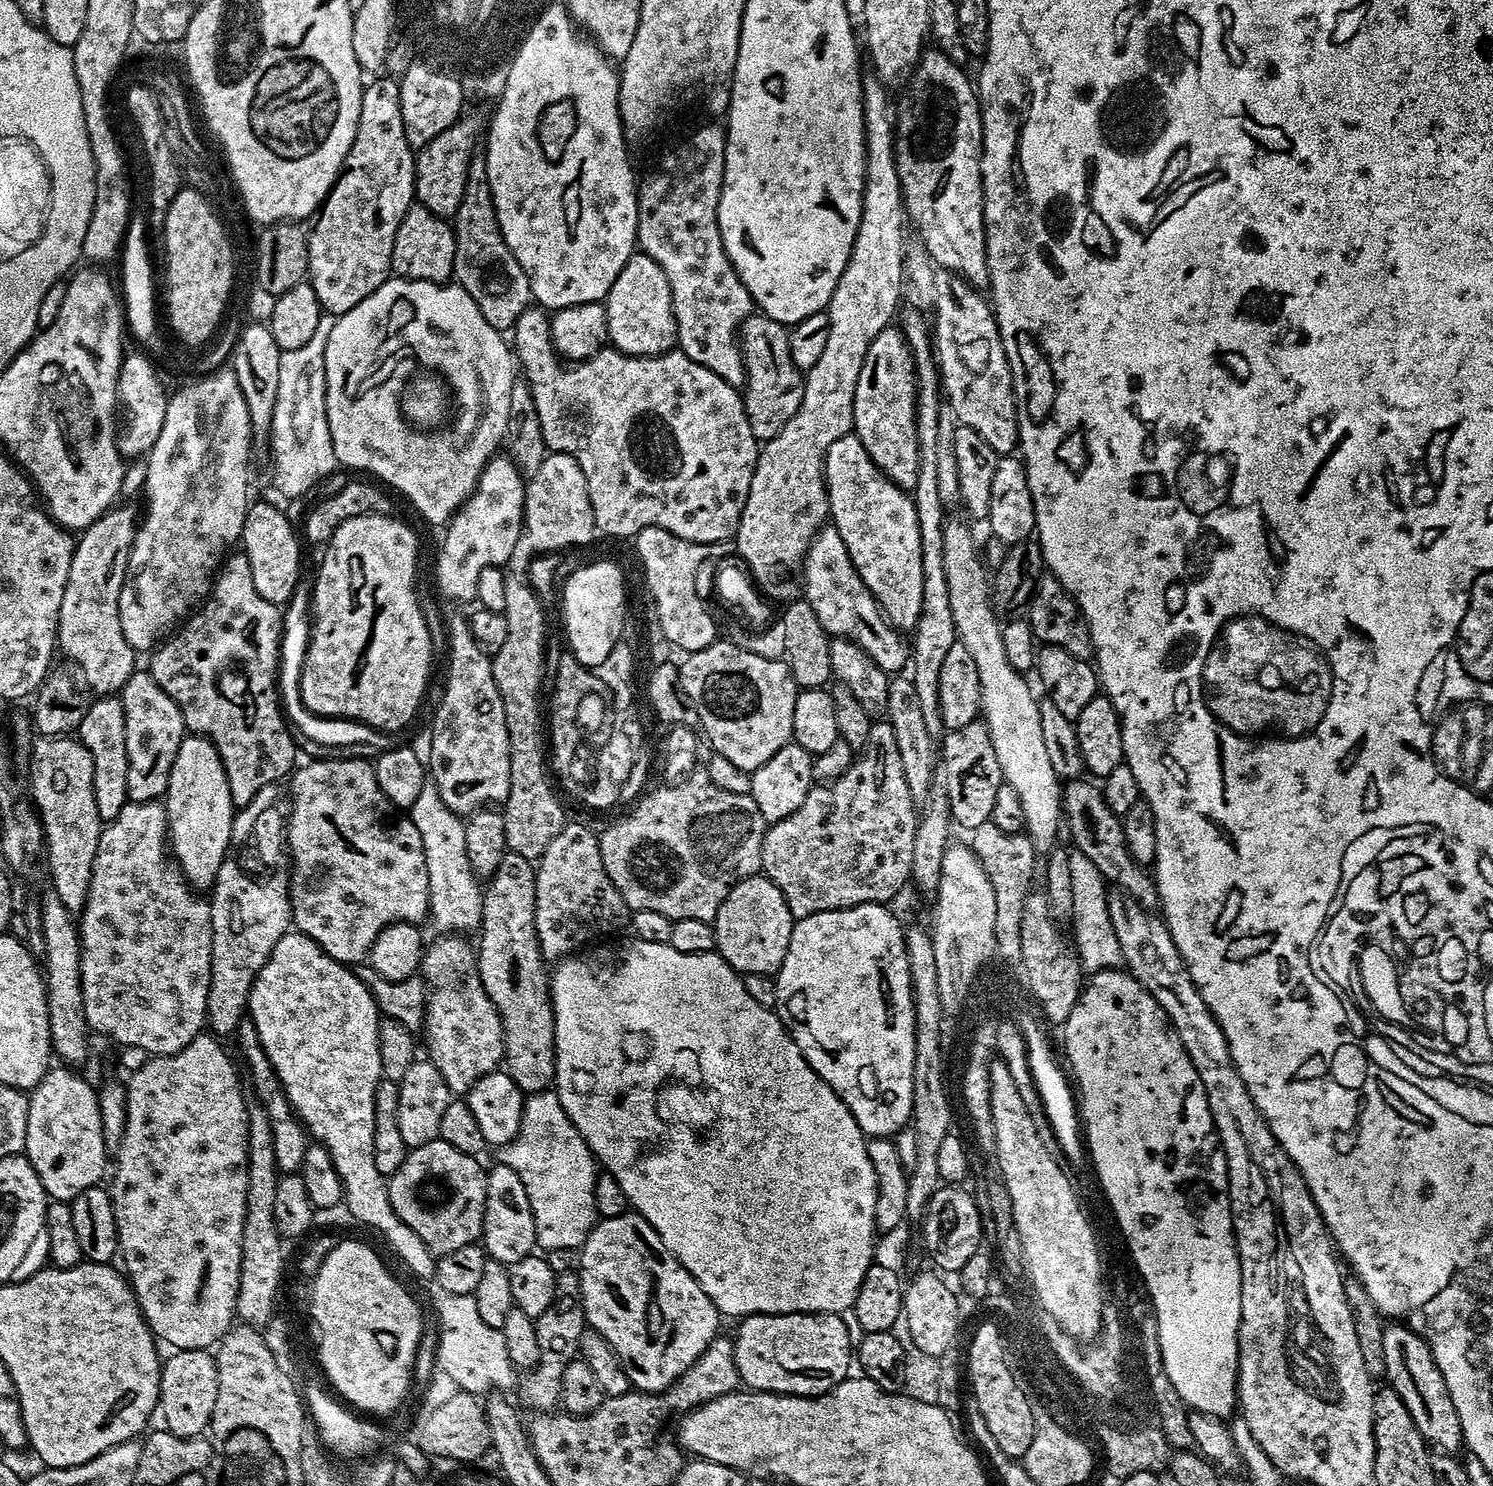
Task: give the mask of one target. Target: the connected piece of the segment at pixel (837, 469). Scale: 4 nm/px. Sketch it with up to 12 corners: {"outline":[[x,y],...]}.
{"outline":[[855,434],[824,455],[836,533],[897,630],[922,610],[912,496]]}

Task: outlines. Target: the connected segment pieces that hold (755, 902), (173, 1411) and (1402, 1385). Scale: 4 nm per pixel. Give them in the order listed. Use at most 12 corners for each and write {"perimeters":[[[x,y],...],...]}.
{"perimeters":[[[763,874],[735,884],[715,951],[744,976],[772,976],[794,917]],[[173,1351],[160,1369],[159,1415],[199,1437],[218,1402],[207,1351]],[[1385,1323],[1387,1387],[1429,1449],[1465,1447],[1430,1346]]]}

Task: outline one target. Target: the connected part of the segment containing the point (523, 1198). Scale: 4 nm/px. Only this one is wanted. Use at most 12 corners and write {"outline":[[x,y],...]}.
{"outline":[[514,1170],[484,1186],[485,1252],[511,1266],[533,1255],[536,1227]]}

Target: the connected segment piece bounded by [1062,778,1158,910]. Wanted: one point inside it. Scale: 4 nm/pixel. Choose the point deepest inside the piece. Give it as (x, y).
(1097, 831)

